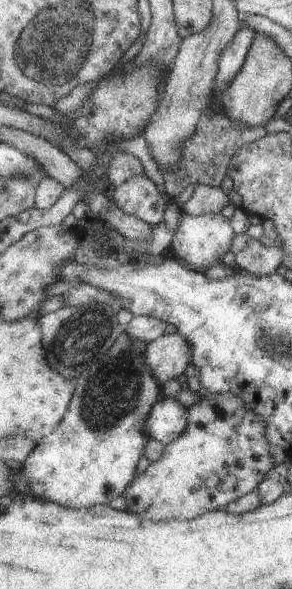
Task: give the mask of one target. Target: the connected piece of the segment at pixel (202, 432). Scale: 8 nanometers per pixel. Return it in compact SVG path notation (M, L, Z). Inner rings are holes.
M229 394L212 395L191 406L188 411L187 431L166 445L161 459L151 463L133 481L133 489L124 491L129 511L139 517L156 522L167 520L192 520L226 505L251 492L267 472L274 469L268 448L271 443L265 435L264 422L239 398Z

